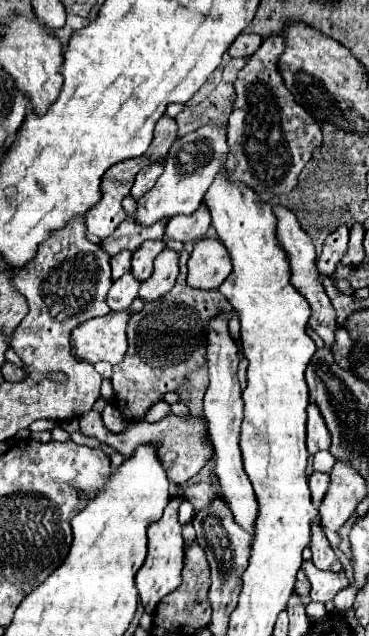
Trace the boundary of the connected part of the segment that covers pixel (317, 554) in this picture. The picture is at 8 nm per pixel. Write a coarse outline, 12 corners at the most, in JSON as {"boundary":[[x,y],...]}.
{"boundary":[[312,524],[312,564],[318,570],[340,572],[324,530]]}

